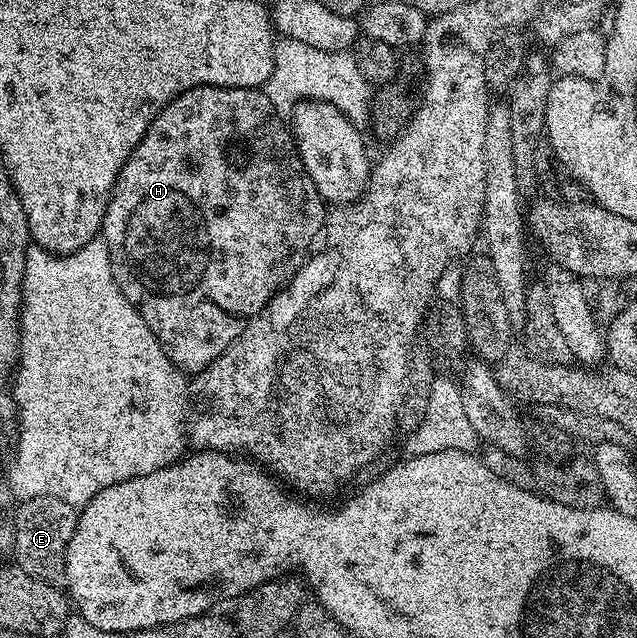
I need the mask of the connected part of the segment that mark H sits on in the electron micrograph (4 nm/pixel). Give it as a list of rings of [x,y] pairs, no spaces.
[[[194,87],[181,93],[157,113],[157,117],[119,170],[111,199],[107,203],[101,235],[107,241],[111,268],[115,280],[123,289],[124,297],[138,309],[139,316],[149,325],[169,358],[184,373],[198,373],[231,348],[231,342],[243,332],[245,321],[250,321],[263,312],[272,297],[282,291],[296,271],[307,262],[312,250],[311,242],[318,235],[320,238],[325,227],[323,207],[325,208],[325,201],[319,195],[317,185],[313,185],[309,173],[303,168],[292,132],[284,116],[275,112],[275,106],[269,101],[266,90],[253,87]]]

